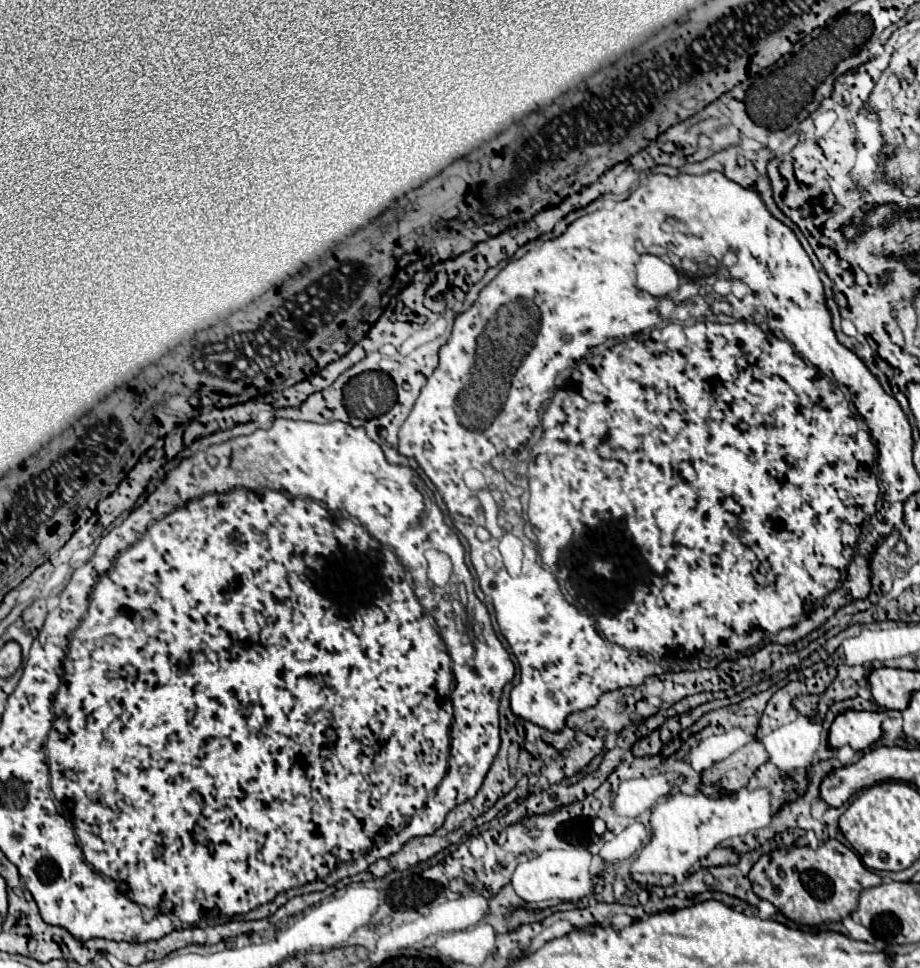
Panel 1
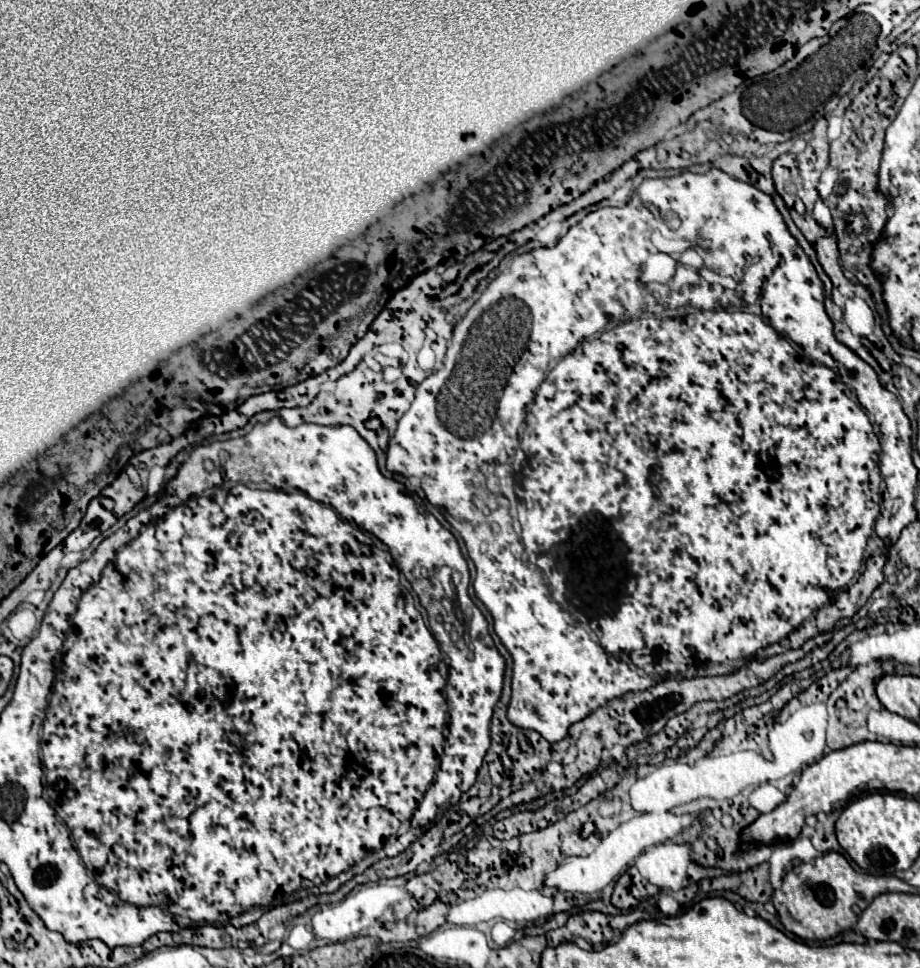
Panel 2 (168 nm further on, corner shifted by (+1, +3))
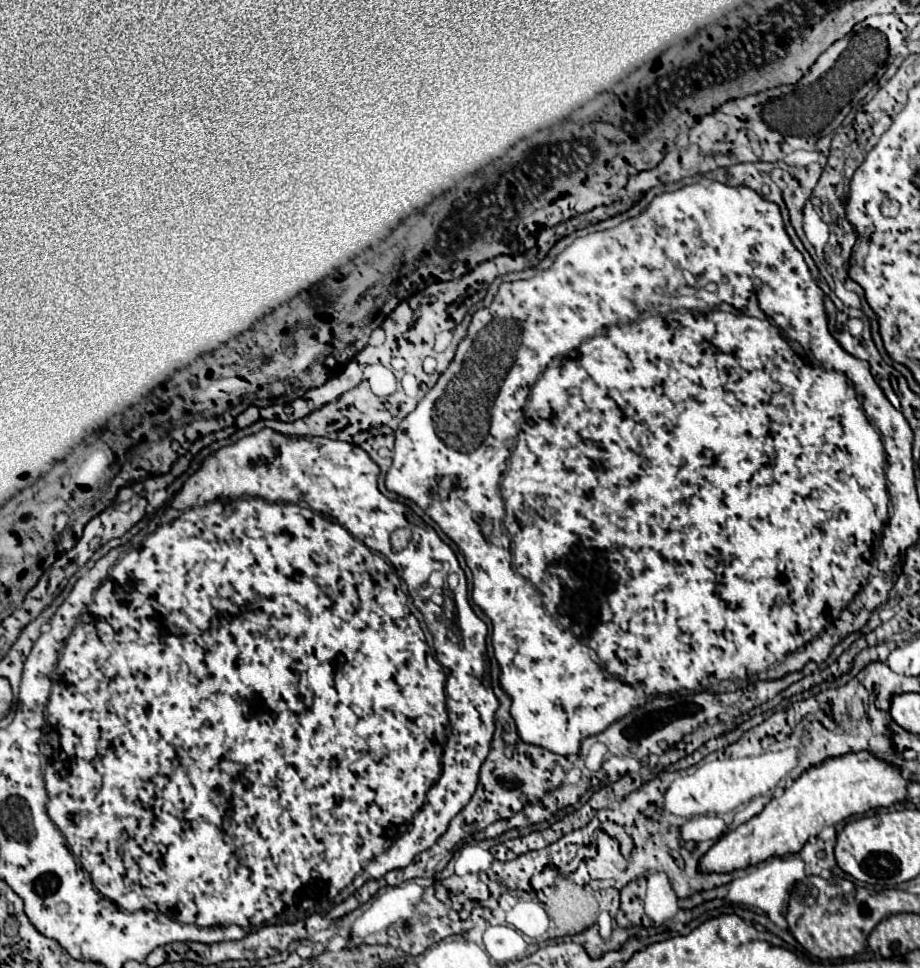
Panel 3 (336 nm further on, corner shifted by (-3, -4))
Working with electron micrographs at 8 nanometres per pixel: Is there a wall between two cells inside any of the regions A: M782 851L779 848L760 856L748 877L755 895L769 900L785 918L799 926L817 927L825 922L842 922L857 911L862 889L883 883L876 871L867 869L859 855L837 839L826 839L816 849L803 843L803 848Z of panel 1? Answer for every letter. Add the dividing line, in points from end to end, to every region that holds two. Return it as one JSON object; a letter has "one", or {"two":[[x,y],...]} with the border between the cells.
{"A":"one"}

